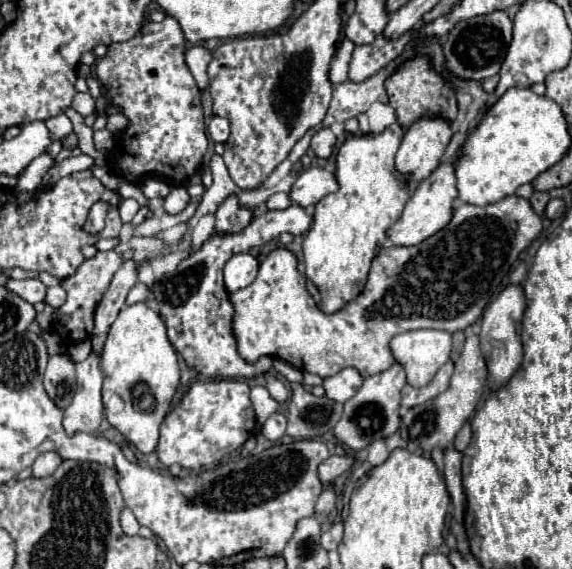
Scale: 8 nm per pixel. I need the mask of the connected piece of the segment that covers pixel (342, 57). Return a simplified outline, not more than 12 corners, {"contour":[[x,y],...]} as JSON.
{"contour":[[343,38],[329,70],[333,84],[345,82],[355,45]]}

